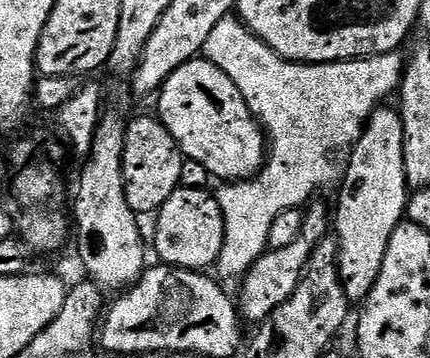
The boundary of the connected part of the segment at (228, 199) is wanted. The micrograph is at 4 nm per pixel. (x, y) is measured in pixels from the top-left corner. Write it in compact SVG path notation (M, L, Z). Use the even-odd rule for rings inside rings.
M236 16L218 20L214 32L210 32L210 40L206 40L202 54L209 62L222 68L222 72L236 70L234 84L238 84L242 100L246 100L250 112L266 135L266 161L260 173L251 180L221 185L221 190L215 191L226 224L226 236L222 240L222 252L214 270L221 279L240 280L268 250L268 237L274 220L278 220L278 216L287 210L307 207L319 195L316 193L323 186L337 181L336 162L328 157L335 150L347 151L355 146L368 117L391 94L393 97L399 91L400 81L404 79L406 58L403 53L393 52L376 54L373 58L356 58L352 62L288 62L278 56L278 52L271 50L262 39L250 33Z

